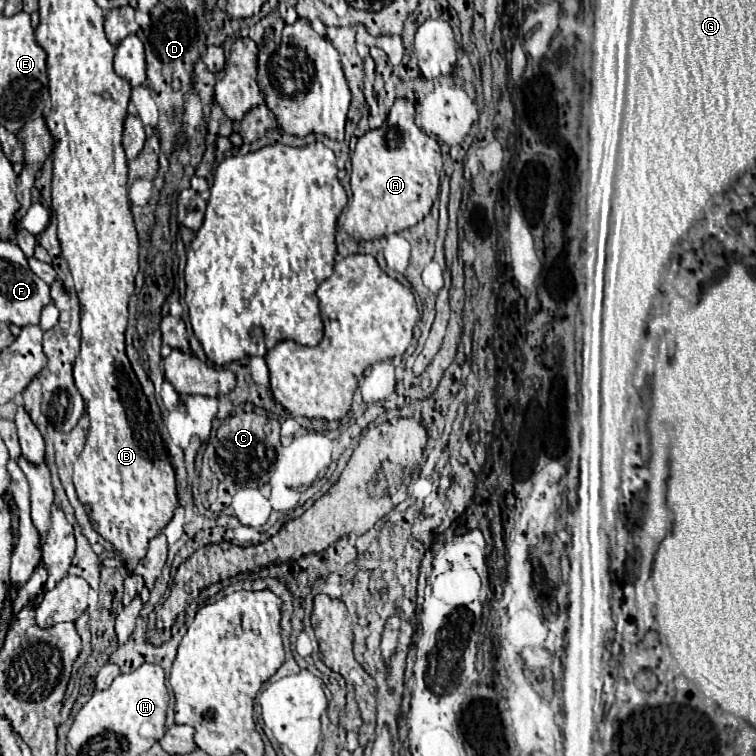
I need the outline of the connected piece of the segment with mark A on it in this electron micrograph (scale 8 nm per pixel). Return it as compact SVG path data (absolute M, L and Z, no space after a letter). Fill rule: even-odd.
M398 98L390 108L386 122L376 128L368 130L364 136L358 138L356 150L352 154L352 202L346 208L346 222L344 228L354 240L374 240L380 236L388 236L394 232L402 232L414 224L418 224L424 216L430 214L432 202L438 198L440 192L440 170L442 170L442 156L436 138L424 134L414 122L414 104L406 98Z

